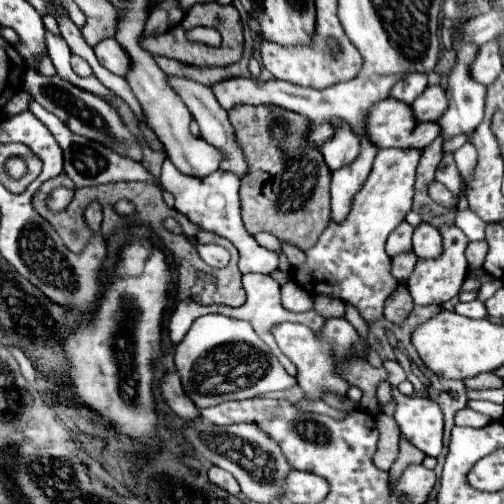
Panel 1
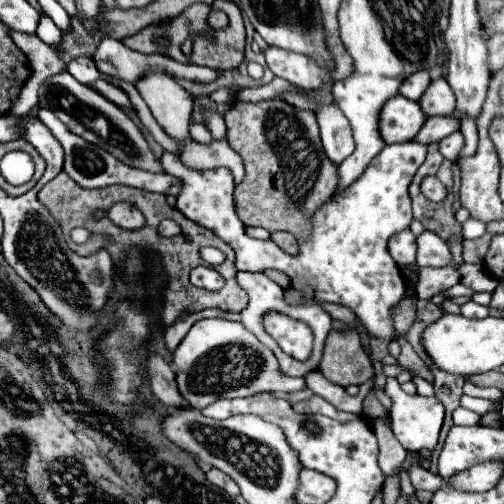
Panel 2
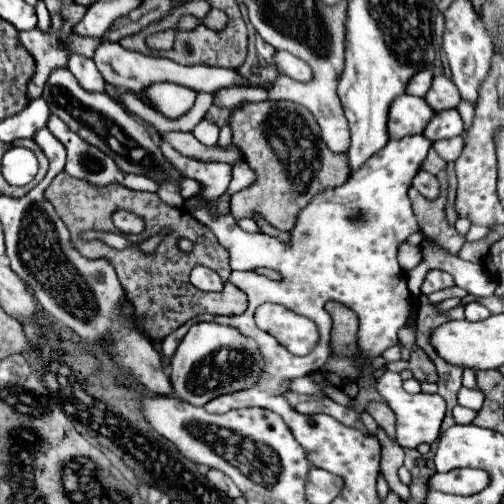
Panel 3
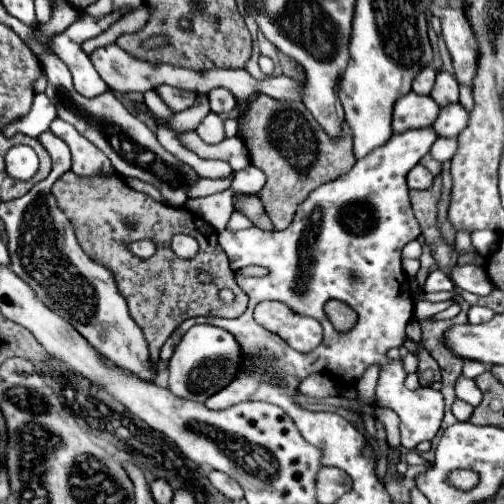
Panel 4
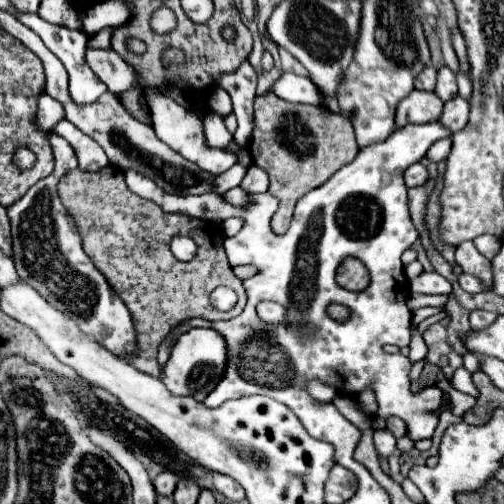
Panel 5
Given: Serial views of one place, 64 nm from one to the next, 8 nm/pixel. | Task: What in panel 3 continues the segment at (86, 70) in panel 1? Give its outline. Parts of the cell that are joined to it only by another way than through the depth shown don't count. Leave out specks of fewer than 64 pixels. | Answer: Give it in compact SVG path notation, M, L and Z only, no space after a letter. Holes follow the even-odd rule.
M72 52L72 56L68 56L68 70L74 74L74 78L82 84L84 90L104 92L106 82L102 78L102 74L98 72L98 68L94 66L92 58L84 58L84 56Z

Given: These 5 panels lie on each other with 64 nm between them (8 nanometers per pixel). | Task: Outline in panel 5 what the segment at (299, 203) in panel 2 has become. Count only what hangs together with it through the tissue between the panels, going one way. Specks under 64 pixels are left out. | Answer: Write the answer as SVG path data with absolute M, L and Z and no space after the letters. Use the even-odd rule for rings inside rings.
M274 92L256 96L254 124L250 154L254 164L268 172L270 192L280 198L280 208L272 216L272 232L284 234L290 228L292 204L306 192L324 184L334 172L356 156L358 144L354 138L354 128L340 114L330 114L326 108L312 104L292 104L278 98Z

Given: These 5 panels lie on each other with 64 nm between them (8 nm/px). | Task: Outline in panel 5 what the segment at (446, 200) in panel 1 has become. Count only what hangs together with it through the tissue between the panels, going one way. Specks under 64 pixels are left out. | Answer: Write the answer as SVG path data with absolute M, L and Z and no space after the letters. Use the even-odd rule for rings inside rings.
M420 162L412 164L412 166L404 172L404 182L406 182L408 188L420 186L420 184L424 184L426 180L428 180L428 172L426 172L426 168L424 168Z

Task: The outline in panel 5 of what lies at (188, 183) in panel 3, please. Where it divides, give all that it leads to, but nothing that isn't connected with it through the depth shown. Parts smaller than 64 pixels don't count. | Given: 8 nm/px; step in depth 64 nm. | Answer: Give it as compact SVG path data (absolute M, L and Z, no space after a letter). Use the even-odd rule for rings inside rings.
M234 164L230 170L226 170L224 174L218 176L216 186L214 186L214 192L216 192L216 194L224 194L226 190L230 190L230 188L234 188L234 186L240 186L242 178L246 176L246 172L248 172L248 166Z

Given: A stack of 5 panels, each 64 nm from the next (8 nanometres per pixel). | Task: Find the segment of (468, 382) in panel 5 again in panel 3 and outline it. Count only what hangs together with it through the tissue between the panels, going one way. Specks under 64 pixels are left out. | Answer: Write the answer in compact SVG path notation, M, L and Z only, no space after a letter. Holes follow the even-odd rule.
M466 386L460 388L458 404L464 404L466 408L472 408L472 410L480 410L482 402L484 402L484 394L478 388L466 388Z

